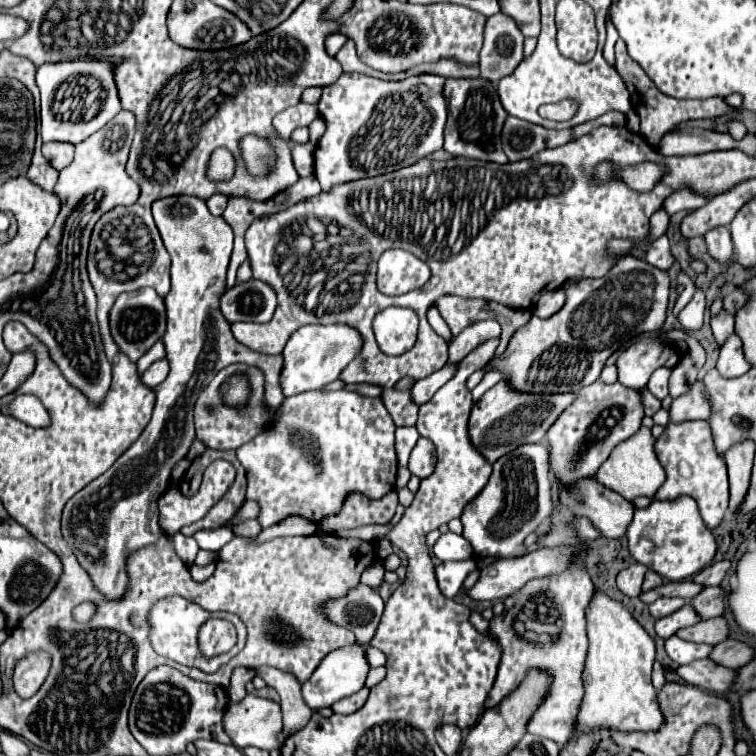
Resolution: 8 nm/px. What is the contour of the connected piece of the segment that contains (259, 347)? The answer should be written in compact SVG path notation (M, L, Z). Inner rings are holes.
M236 322L231 325L231 331L238 343L264 355L282 353L286 341L296 329L298 327L268 327L268 323L255 325L252 322Z

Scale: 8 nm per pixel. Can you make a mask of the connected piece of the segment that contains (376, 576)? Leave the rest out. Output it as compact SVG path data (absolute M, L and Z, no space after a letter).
M376 561L376 563L372 563L372 565L362 573L362 579L360 579L360 581L362 581L364 585L368 585L368 587L378 589L380 583L384 581L384 573L386 573L384 563L382 563L382 561Z

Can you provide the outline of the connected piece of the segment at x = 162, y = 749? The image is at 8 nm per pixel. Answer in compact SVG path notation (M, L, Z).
M160 665L154 667L136 687L130 705L130 731L150 755L184 753L186 745L196 739L232 743L222 727L222 715L226 707L228 693L224 687L194 681L172 667Z

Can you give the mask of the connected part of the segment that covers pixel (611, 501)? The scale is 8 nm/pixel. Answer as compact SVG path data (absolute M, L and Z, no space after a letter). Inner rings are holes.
M594 479L580 483L572 491L572 509L580 517L588 517L604 537L620 539L626 535L626 529L634 515L634 505L624 497L600 487Z

